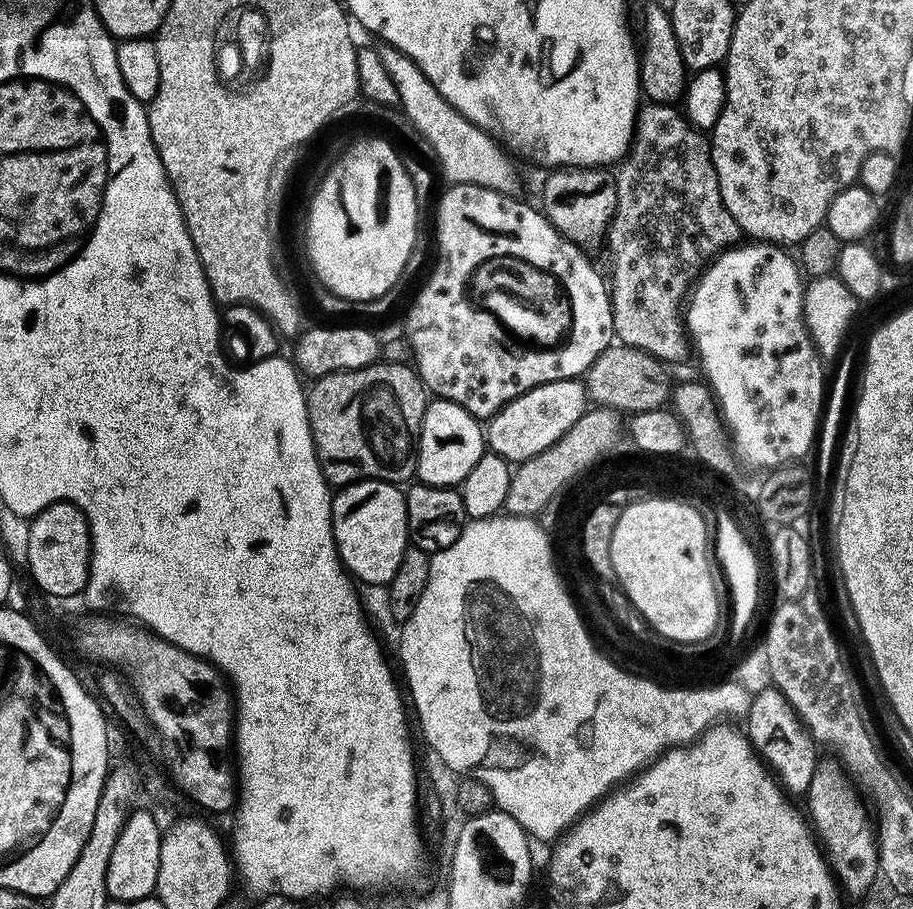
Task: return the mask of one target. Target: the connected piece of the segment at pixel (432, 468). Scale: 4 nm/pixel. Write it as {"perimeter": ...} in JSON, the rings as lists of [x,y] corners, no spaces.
{"perimeter":[[[429,399],[422,418],[416,457],[416,476],[419,483],[433,484],[439,488],[459,486],[463,484],[466,474],[474,470],[478,458],[482,458],[485,451],[486,432],[481,421],[452,400]]]}

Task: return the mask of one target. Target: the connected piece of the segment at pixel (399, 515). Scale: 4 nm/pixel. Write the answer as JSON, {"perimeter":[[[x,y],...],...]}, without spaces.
{"perimeter":[[[355,480],[353,484],[343,485],[332,497],[332,536],[336,540],[336,549],[344,567],[361,585],[387,586],[394,574],[398,574],[398,566],[402,566],[402,556],[409,548],[410,541],[405,493],[400,491],[397,485],[387,480]]]}

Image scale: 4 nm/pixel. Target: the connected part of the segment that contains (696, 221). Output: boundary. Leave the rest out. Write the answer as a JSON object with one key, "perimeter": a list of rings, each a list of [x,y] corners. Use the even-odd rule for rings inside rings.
{"perimeter":[[[651,102],[641,103],[640,111],[636,114],[636,135],[629,148],[627,156],[619,161],[615,169],[616,177],[616,212],[608,224],[606,241],[608,240],[608,256],[612,259],[612,280],[610,276],[610,295],[612,297],[612,331],[615,339],[621,344],[628,344],[643,352],[648,352],[665,365],[671,366],[679,360],[689,359],[690,341],[682,315],[682,309],[686,304],[686,297],[690,289],[696,283],[701,272],[724,251],[739,245],[742,240],[742,233],[738,222],[730,218],[730,210],[726,210],[726,202],[722,202],[722,190],[718,186],[718,174],[714,170],[712,161],[712,145],[709,137],[701,129],[692,127],[682,115],[679,107],[670,104],[654,104]]]}

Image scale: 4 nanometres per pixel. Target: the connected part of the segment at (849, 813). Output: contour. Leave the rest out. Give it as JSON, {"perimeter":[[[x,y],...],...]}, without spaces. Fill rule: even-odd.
{"perimeter":[[[824,759],[817,763],[814,778],[810,778],[806,816],[841,889],[845,893],[866,892],[880,876],[880,848],[876,845],[874,820],[848,773],[835,759]]]}

